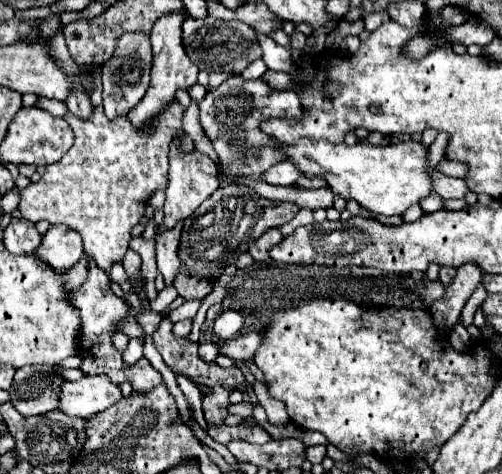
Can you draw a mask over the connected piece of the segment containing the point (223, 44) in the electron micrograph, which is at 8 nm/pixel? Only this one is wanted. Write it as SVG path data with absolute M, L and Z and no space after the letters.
M217 17L187 19L183 23L183 45L193 63L205 71L223 71L231 65L231 71L243 71L251 61L261 59L261 47L255 31L243 21L223 21Z

